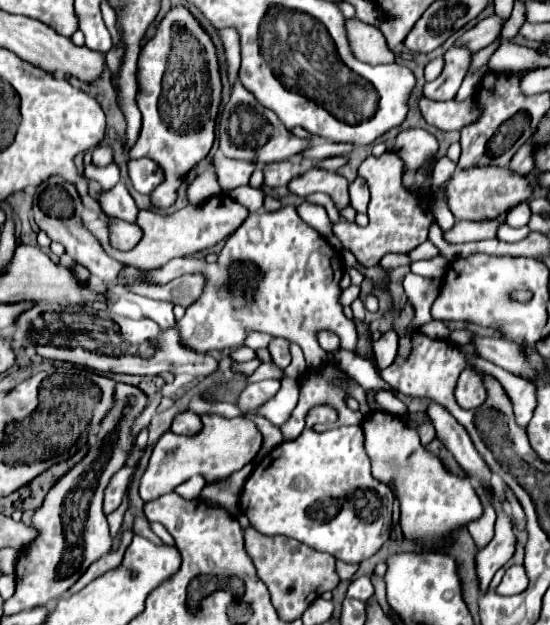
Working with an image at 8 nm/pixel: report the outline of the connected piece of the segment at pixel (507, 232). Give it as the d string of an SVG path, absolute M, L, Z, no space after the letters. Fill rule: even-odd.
M504 223L504 225L500 227L500 231L498 231L498 239L500 239L500 241L506 241L506 243L516 243L516 241L522 241L528 233L530 233L528 227L512 229L512 227L508 227L508 225Z

